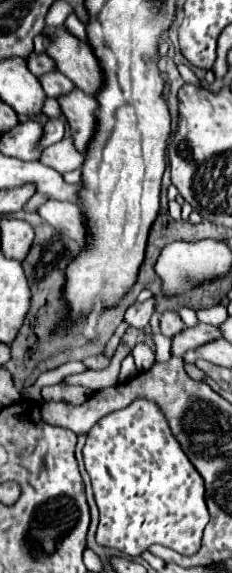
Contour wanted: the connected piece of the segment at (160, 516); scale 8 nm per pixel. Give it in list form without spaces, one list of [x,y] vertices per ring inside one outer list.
[[[138,398],[134,404],[98,420],[88,432],[88,440],[82,448],[82,458],[84,468],[92,480],[94,500],[100,510],[100,524],[96,532],[98,544],[118,548],[128,556],[140,556],[152,544],[174,548],[186,556],[196,554],[204,526],[210,520],[204,500],[204,480],[182,452],[178,440],[170,432],[162,410],[154,402]]]

